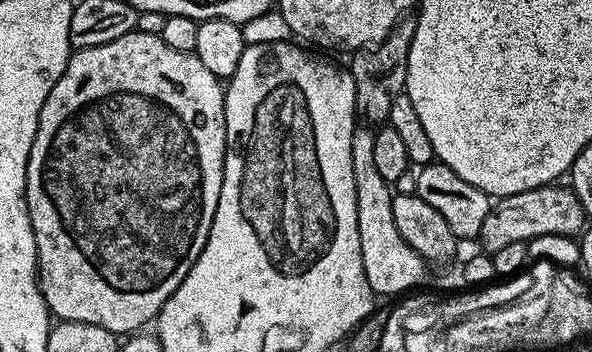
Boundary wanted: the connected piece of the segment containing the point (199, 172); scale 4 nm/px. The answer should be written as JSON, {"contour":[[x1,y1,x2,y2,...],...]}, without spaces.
{"contour":[[139,30,127,33,123,37,115,37,115,41,107,41,107,45,95,45,94,47,83,47,74,50,67,61,67,69,63,69,63,77,59,77,59,81,55,81,55,89,51,89,51,93,47,93,47,101,43,101,35,141,31,145,31,153,27,161,27,177,25,178,25,200,27,201,27,209,29,210,35,241,37,242,37,270,41,284,41,295,45,299,45,304,49,307,50,312,58,320,99,325,103,329,113,332,114,335,137,333,144,328,141,327,144,323,152,324,156,320,157,314,163,309,167,297,171,297,171,293,175,293,175,289,181,284,183,277,187,277,191,265,195,265,199,253,203,253,203,245,207,245,207,237,211,233,211,221,215,217,215,209,219,205,219,193,223,189,224,168,225,87,222,80,218,79,215,73,211,73,211,69,207,69,207,65,203,65,203,61,199,61,199,57,194,52,179,53,179,49,171,49,171,45,163,42,160,35,143,33]]}

